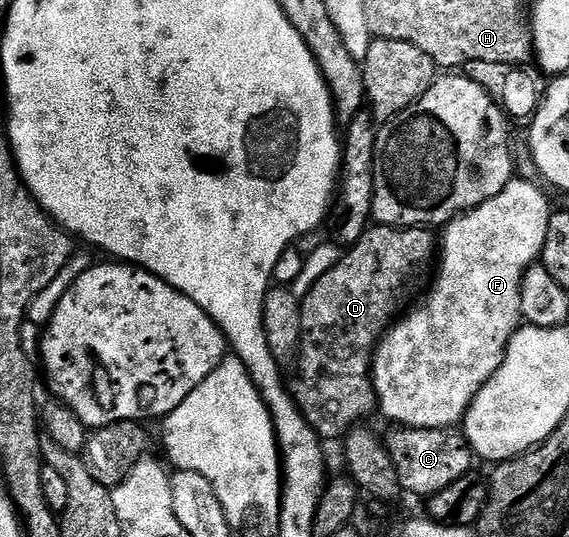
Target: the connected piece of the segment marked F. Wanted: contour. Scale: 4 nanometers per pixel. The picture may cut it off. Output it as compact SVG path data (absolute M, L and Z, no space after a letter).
M530 178L510 180L496 198L445 225L443 232L446 233L440 236L438 277L434 280L434 289L419 308L412 309L406 317L403 315L374 349L372 379L374 393L378 396L377 411L383 412L391 420L391 425L447 430L461 425L479 390L496 370L500 370L506 348L523 323L522 279L529 268L539 263L544 237L548 234L552 205L534 182Z

